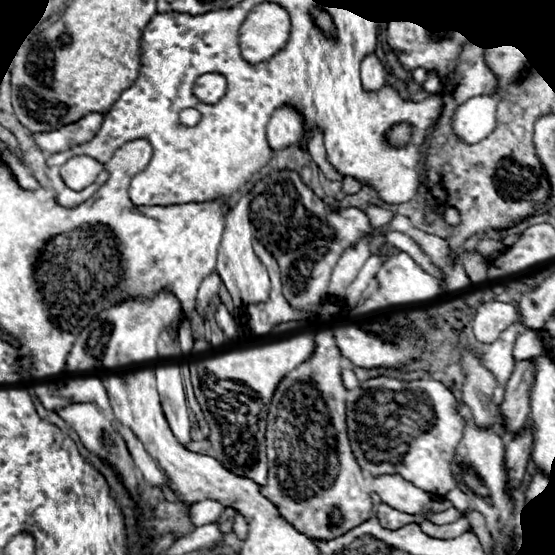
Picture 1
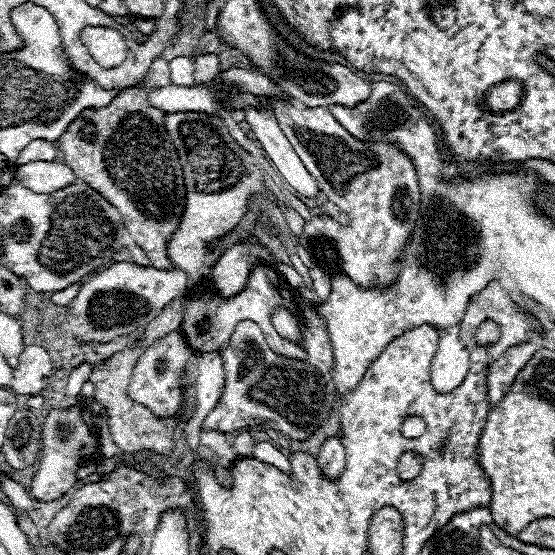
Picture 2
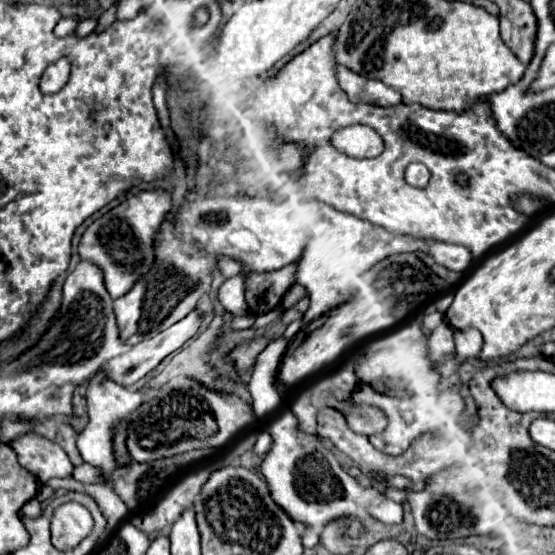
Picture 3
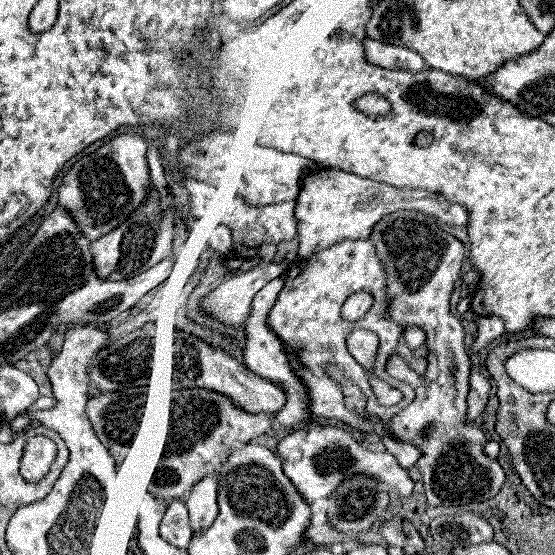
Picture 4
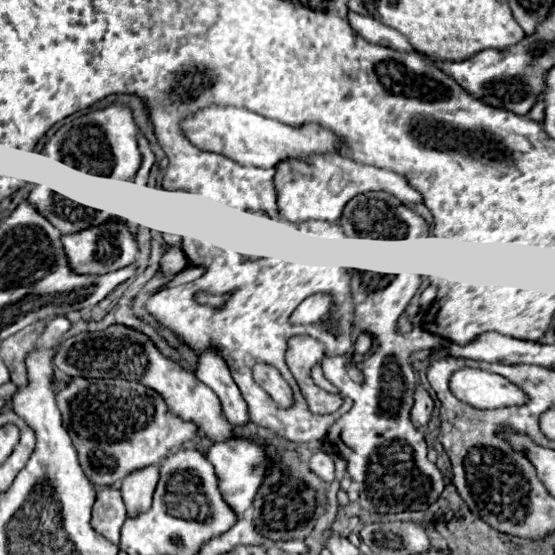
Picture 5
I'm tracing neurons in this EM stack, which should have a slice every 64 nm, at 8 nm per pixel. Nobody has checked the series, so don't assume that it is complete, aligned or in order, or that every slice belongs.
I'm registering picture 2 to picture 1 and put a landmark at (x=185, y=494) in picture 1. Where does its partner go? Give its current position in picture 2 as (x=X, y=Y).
(x=229, y=74)

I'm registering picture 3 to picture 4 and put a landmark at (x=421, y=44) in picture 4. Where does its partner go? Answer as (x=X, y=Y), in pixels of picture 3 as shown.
(x=406, y=79)

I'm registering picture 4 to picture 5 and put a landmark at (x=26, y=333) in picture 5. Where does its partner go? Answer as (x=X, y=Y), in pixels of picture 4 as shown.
(x=51, y=350)

